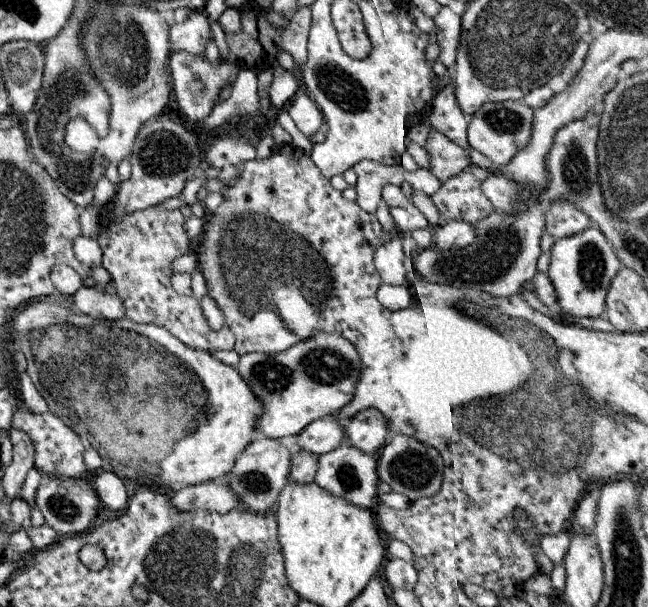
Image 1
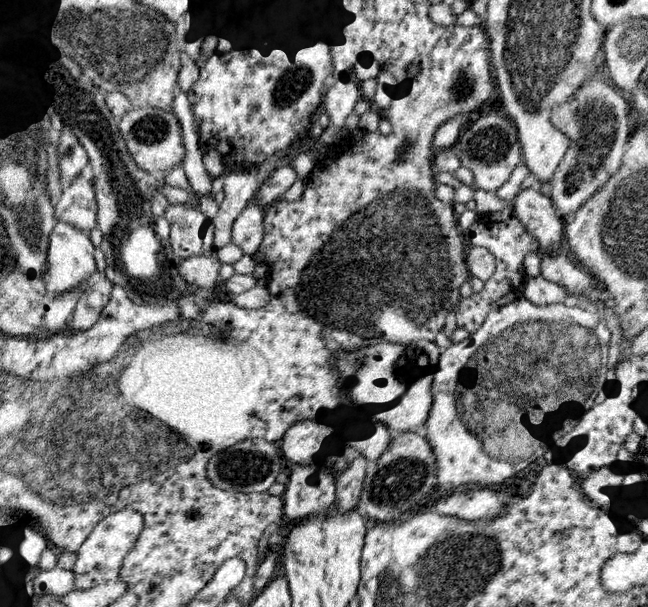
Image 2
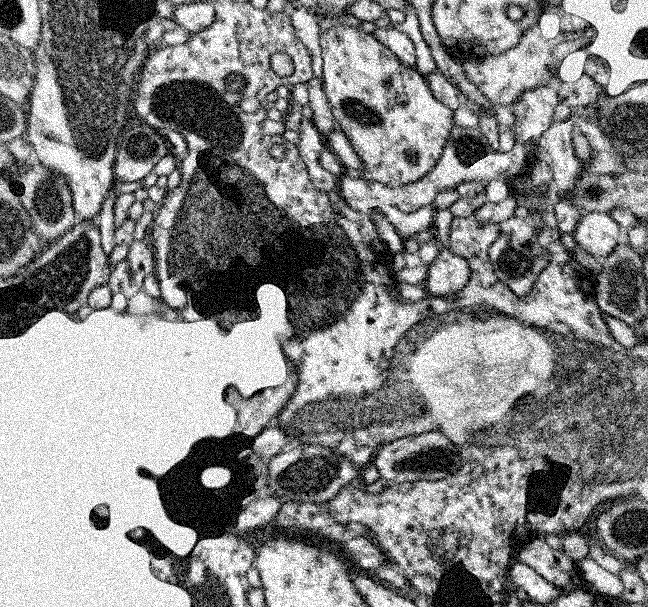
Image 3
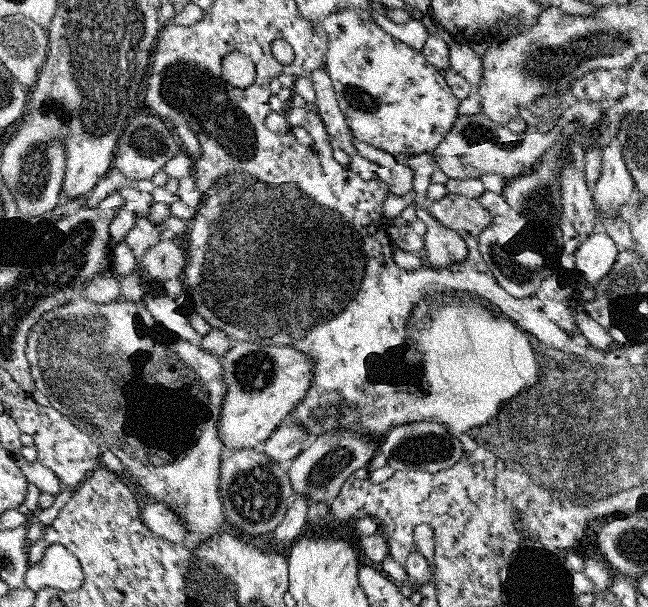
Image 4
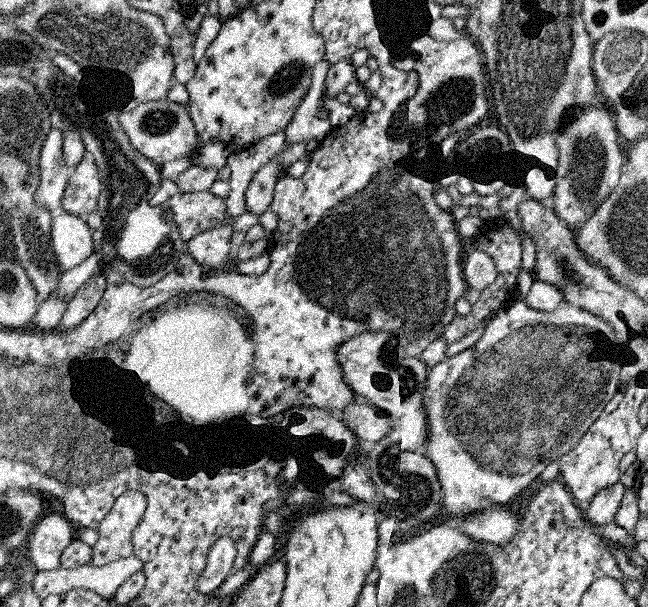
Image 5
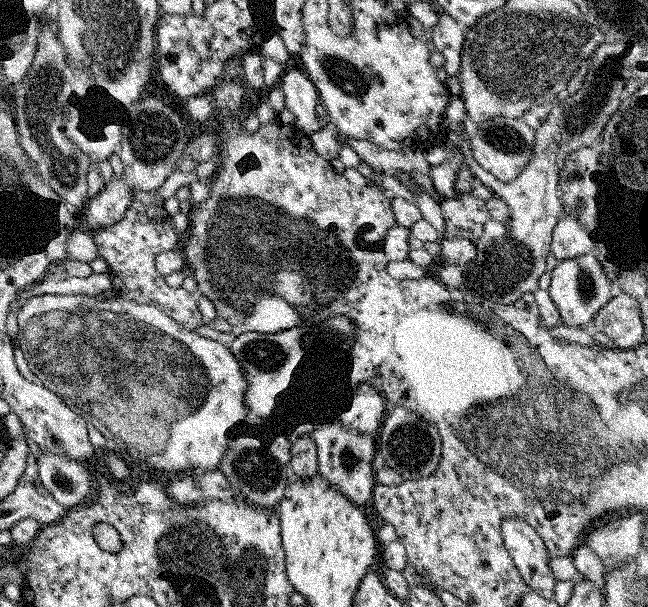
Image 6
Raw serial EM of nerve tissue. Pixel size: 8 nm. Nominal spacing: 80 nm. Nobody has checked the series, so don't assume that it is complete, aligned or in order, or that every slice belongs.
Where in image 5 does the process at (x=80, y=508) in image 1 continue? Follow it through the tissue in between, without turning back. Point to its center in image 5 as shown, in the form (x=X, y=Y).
(x=602, y=509)

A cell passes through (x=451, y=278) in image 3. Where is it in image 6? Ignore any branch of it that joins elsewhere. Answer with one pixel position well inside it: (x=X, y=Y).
(x=455, y=251)

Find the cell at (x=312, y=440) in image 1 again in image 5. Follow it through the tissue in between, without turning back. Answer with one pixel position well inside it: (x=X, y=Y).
(x=370, y=423)

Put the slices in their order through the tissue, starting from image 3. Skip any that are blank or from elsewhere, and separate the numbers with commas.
3, 4, 5, 2, 6, 1

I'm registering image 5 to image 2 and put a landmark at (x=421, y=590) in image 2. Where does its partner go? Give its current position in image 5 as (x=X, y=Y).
(x=437, y=596)

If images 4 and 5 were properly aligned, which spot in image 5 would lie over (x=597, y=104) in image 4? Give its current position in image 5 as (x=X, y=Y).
(x=54, y=83)

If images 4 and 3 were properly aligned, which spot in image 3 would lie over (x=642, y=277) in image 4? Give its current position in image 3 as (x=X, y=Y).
(x=644, y=257)

